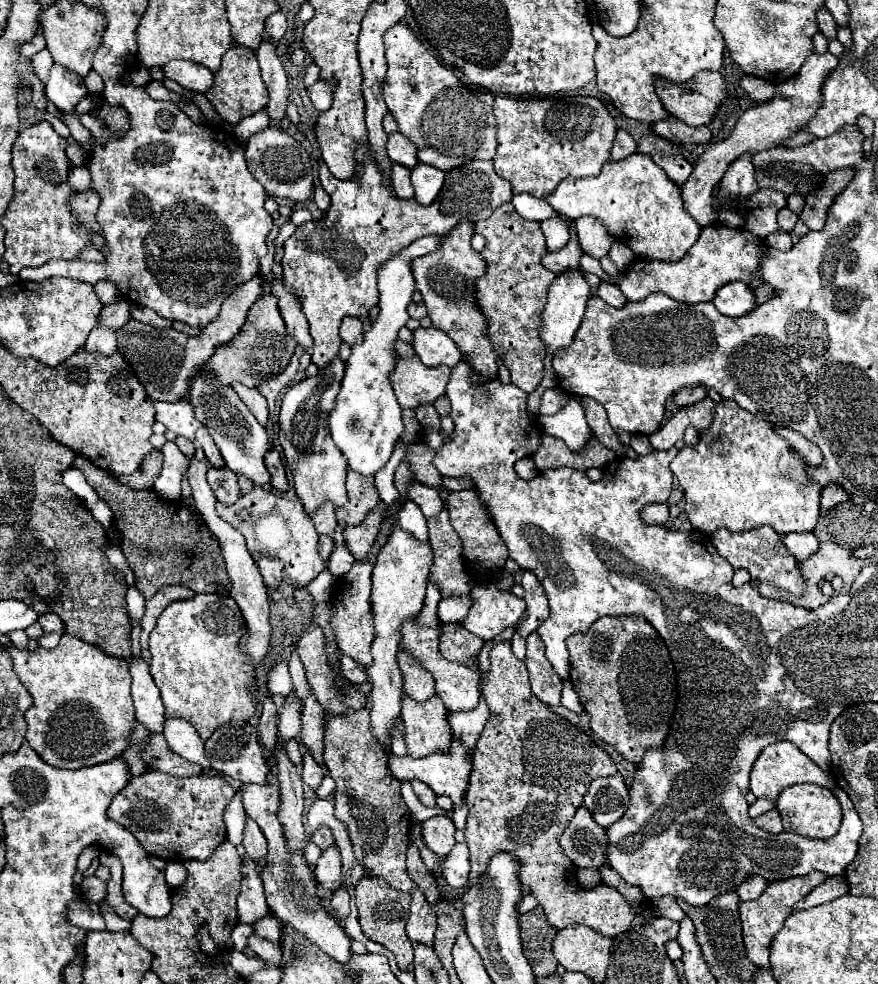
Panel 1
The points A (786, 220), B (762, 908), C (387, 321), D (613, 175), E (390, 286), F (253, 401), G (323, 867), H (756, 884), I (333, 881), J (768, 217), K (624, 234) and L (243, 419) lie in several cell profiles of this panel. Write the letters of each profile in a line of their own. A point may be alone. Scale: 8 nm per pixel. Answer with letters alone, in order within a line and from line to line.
A
B
C E
D K
F
G I
H
J
L

